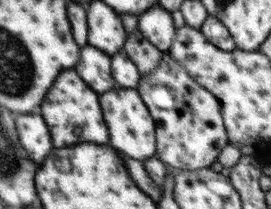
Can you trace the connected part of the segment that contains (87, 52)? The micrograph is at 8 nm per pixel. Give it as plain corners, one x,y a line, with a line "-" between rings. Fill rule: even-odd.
84,47
82,49
82,61
78,61
78,73
98,89
98,93
106,93
118,84
111,71
111,56
104,55
102,51
94,47

